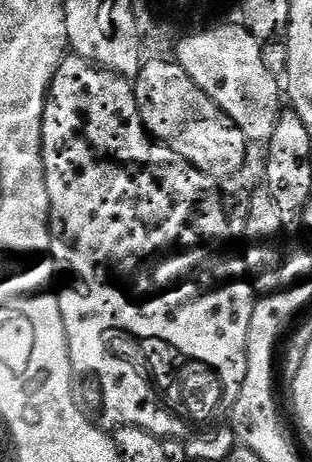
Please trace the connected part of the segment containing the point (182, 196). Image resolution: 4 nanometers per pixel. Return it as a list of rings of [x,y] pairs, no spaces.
[[[76,53],[66,54],[61,60],[59,69],[49,86],[49,95],[45,99],[45,112],[43,113],[43,129],[41,130],[41,156],[43,157],[43,169],[47,181],[47,197],[49,198],[49,253],[53,260],[56,286],[61,288],[55,291],[59,301],[59,313],[63,317],[63,329],[67,333],[67,349],[71,357],[71,373],[73,374],[73,403],[93,422],[101,431],[110,433],[118,431],[120,427],[138,427],[147,433],[156,435],[158,439],[186,440],[192,436],[200,435],[210,429],[216,428],[217,422],[224,420],[231,408],[235,405],[235,397],[239,397],[239,389],[243,389],[243,377],[247,377],[247,333],[251,330],[251,313],[255,309],[258,296],[255,294],[254,284],[245,269],[245,260],[242,252],[233,248],[234,228],[229,222],[225,206],[221,200],[221,189],[218,180],[214,176],[195,169],[175,149],[171,149],[166,143],[160,143],[150,135],[143,125],[143,117],[139,113],[137,104],[137,92],[134,84],[126,79],[124,75],[117,75],[106,67],[100,67],[92,63],[90,59]]]

